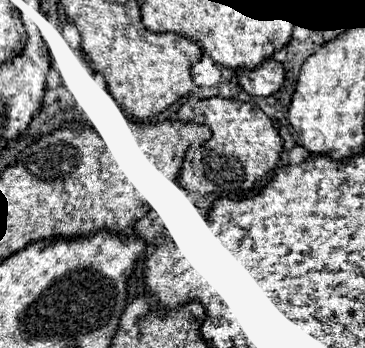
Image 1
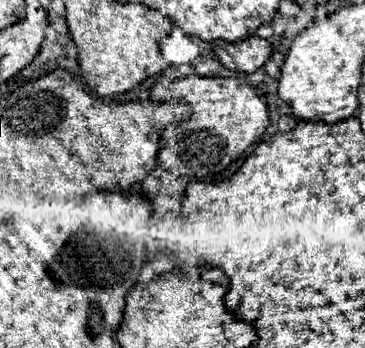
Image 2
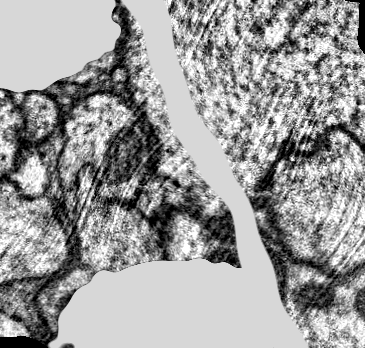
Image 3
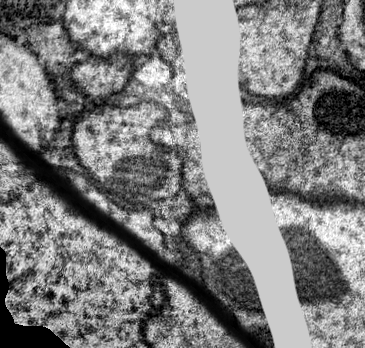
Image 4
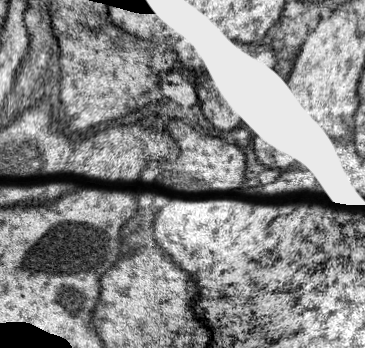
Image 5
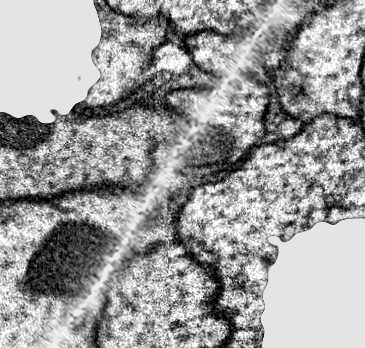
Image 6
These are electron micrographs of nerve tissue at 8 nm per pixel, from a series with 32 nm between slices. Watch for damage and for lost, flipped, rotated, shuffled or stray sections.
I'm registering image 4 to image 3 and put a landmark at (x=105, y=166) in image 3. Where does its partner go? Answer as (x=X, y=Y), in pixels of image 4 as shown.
(x=153, y=157)

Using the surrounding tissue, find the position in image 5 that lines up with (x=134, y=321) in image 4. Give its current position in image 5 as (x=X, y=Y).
(x=217, y=333)

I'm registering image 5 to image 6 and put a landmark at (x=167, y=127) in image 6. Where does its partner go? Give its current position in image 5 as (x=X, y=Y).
(x=163, y=148)

